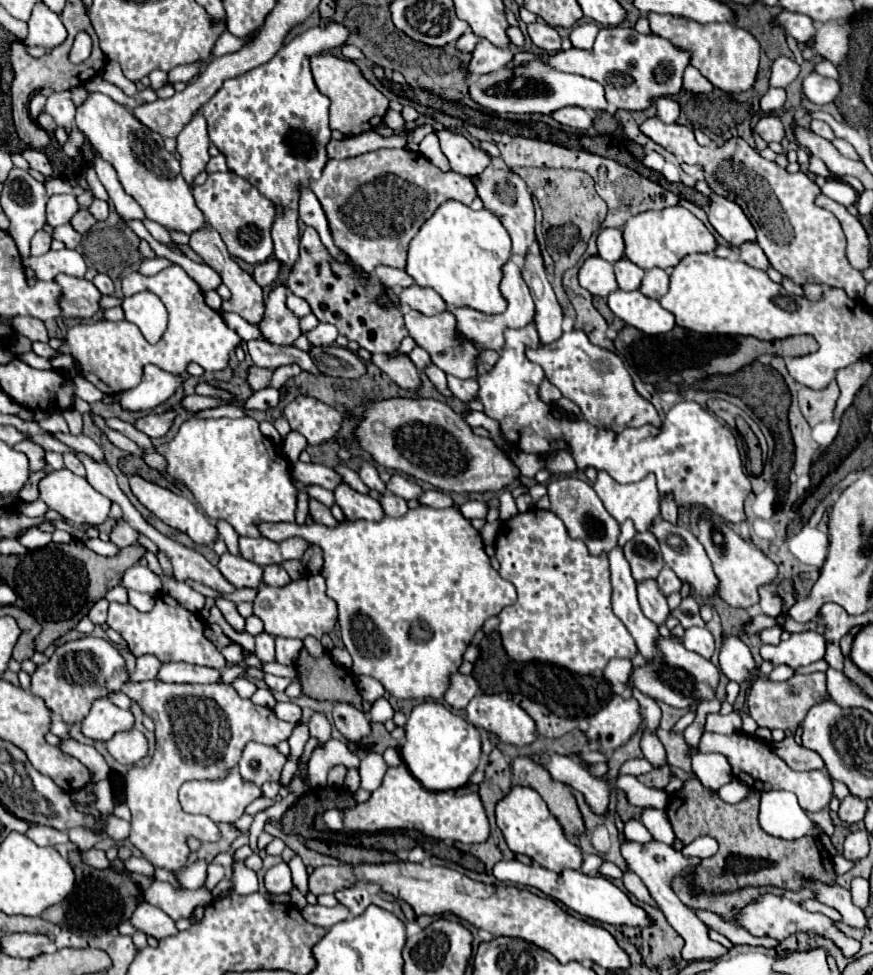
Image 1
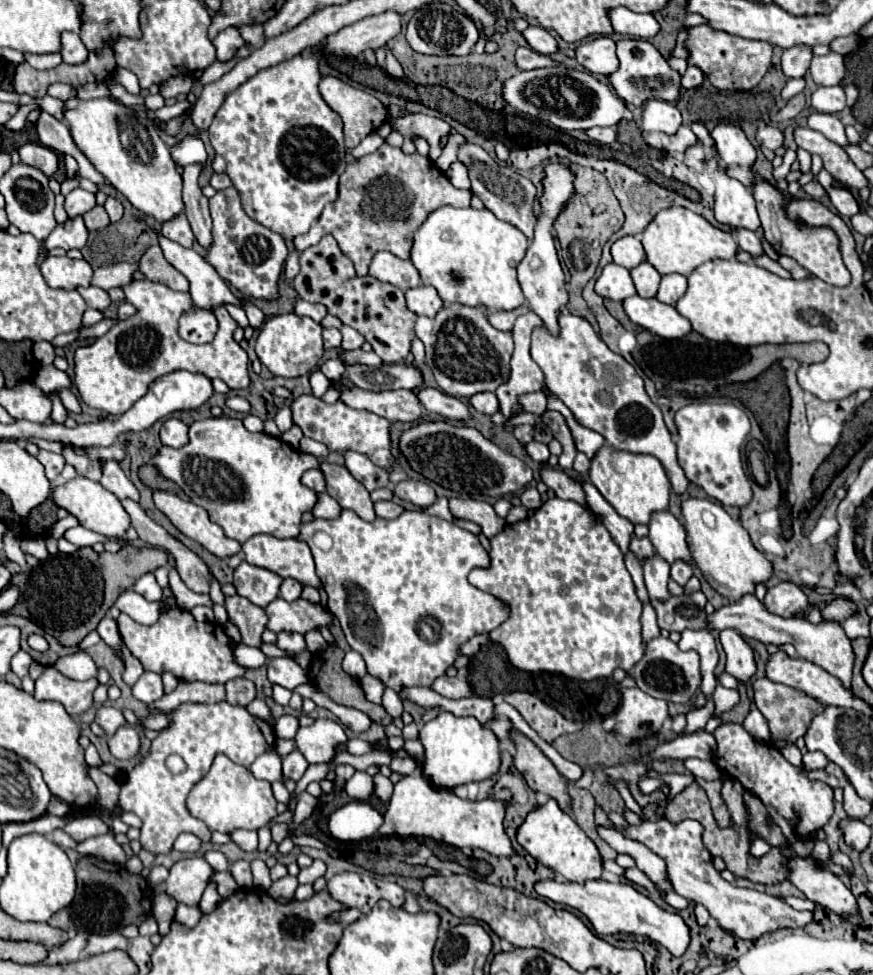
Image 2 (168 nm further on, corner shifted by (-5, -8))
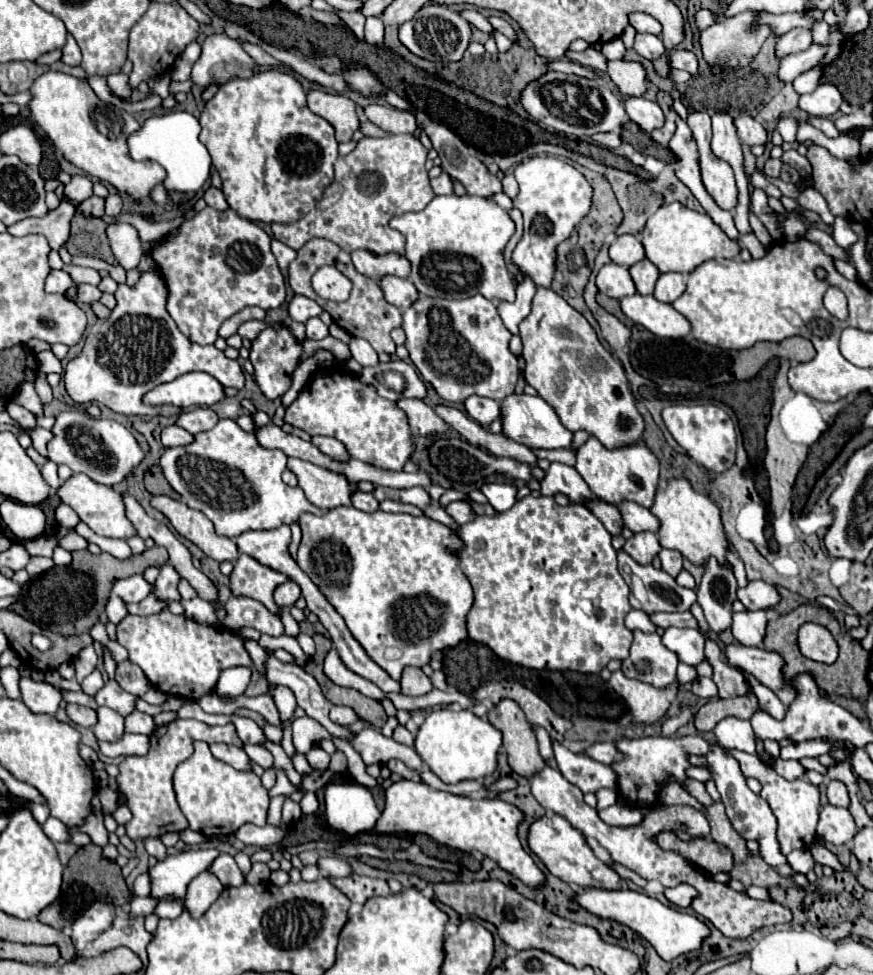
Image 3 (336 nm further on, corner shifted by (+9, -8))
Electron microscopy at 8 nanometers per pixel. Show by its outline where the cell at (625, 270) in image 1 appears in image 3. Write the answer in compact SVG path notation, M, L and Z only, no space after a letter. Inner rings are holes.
M641 260L629 268L633 282L637 286L639 294L651 294L655 288L655 282L659 278L659 270L651 260Z

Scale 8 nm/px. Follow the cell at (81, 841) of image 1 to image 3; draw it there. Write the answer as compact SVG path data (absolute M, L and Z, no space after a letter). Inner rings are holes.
M93 812L87 820L91 820L87 824L87 832L91 834L91 840L99 846L105 846L107 844L107 830L103 826L103 814L101 812Z

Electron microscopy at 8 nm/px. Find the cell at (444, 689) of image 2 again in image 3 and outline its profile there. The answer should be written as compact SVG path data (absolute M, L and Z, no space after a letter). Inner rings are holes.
M407 666L403 670L403 676L401 676L401 694L405 694L405 696L423 696L423 694L427 694L431 690L433 690L431 680L423 674L421 668Z

